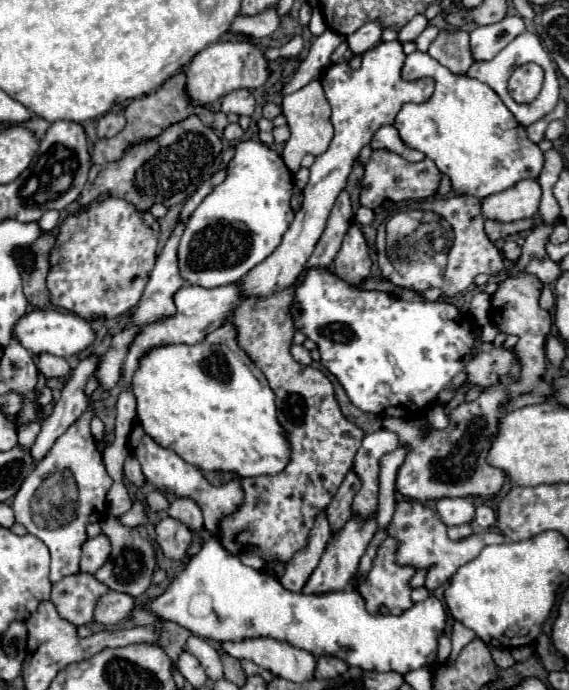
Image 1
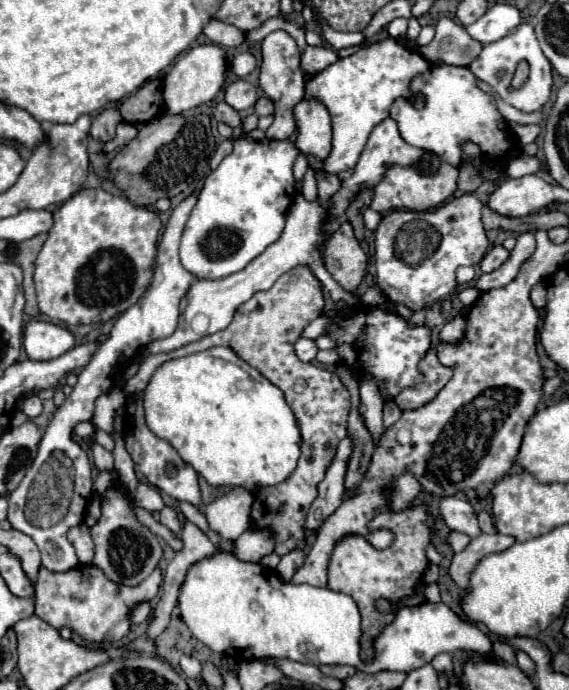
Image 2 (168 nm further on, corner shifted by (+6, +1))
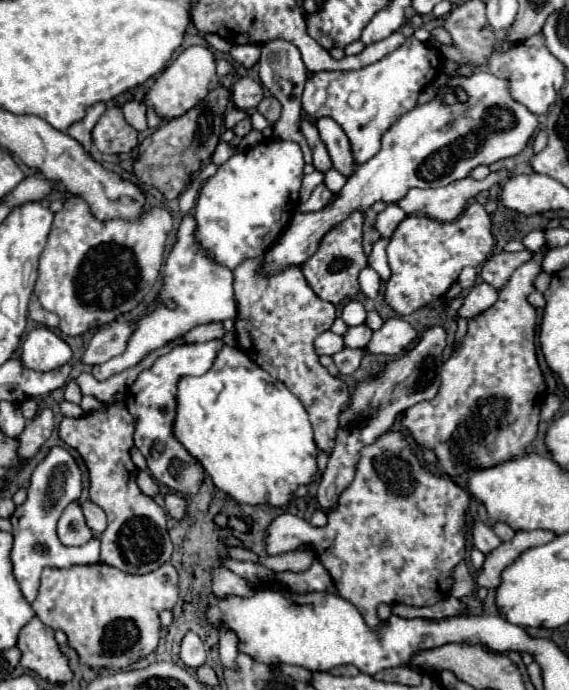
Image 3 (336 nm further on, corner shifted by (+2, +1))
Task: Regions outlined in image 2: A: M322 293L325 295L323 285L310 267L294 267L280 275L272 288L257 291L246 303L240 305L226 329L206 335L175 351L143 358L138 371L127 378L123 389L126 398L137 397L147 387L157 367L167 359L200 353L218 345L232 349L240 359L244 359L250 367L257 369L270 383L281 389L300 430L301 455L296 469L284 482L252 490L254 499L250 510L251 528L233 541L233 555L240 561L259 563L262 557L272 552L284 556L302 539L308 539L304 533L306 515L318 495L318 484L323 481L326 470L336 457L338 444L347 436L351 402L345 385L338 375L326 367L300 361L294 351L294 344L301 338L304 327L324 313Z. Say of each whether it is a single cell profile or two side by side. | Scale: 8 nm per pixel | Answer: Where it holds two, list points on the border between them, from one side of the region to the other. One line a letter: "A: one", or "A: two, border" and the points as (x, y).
A: two, border (251, 528), (266, 529), (270, 532), (274, 540), (273, 551)

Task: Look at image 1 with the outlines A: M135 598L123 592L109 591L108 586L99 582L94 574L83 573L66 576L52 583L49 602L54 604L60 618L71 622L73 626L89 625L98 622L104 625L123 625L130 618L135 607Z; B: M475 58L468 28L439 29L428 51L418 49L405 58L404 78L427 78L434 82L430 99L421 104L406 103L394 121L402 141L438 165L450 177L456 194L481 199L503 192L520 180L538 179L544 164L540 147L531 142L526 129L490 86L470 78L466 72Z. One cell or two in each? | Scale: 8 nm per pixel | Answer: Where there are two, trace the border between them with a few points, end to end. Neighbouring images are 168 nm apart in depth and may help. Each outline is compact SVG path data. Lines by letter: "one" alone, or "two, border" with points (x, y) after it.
A: two, border (109, 591), (94, 606), (93, 617), (95, 621)
B: two, border (426, 52), (455, 73), (465, 74)

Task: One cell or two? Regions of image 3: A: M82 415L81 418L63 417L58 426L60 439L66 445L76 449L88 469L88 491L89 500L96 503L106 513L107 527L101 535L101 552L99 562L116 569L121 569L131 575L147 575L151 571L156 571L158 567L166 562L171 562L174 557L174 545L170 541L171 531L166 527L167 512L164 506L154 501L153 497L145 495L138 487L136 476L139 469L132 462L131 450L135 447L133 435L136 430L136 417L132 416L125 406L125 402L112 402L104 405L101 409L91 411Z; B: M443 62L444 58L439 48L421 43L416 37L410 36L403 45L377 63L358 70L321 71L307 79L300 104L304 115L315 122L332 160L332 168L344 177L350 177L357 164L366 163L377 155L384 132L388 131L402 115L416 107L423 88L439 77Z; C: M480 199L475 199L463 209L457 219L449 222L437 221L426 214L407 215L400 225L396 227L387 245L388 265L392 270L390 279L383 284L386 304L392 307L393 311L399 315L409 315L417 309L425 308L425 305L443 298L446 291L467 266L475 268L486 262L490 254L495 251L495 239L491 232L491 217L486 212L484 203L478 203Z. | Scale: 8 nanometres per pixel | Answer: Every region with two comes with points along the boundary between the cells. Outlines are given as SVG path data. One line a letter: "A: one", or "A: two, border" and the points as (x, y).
A: one
B: two, border (314, 121), (322, 116), (333, 118), (347, 136), (352, 158), (357, 163)
C: one

